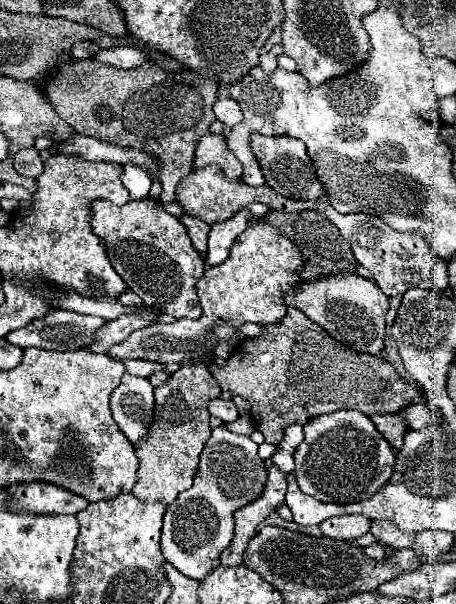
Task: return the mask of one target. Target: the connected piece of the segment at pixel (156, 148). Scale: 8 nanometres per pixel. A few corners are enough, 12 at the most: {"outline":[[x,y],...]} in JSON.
{"outline":[[85,59],[47,97],[79,135],[193,171],[217,85]]}

